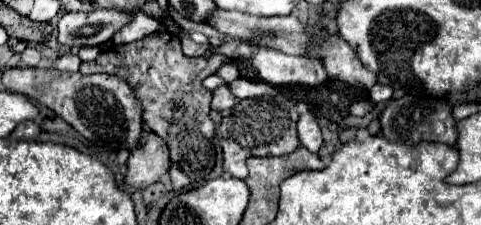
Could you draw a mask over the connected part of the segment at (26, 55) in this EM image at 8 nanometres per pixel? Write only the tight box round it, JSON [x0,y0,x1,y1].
[20,47,40,67]

